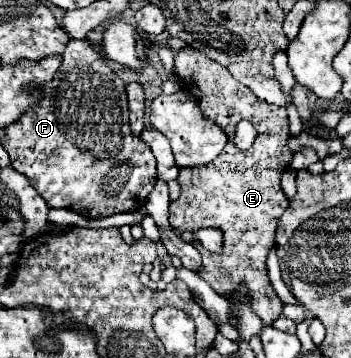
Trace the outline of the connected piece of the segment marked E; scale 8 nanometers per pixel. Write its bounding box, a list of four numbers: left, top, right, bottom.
[169,45,293,325]

